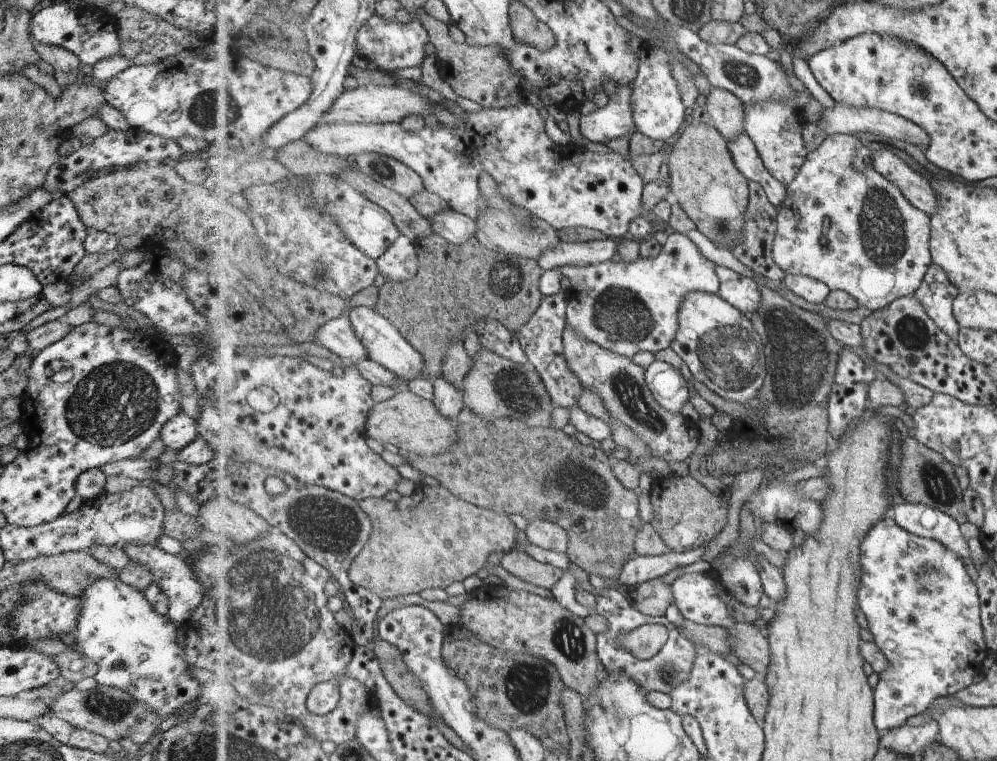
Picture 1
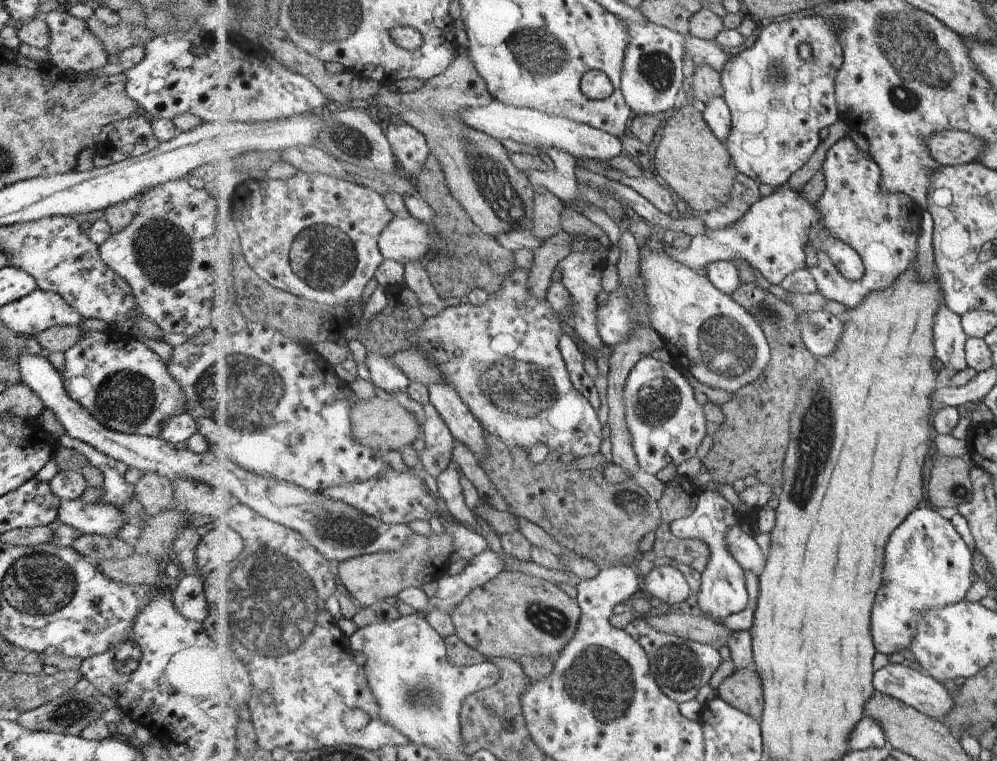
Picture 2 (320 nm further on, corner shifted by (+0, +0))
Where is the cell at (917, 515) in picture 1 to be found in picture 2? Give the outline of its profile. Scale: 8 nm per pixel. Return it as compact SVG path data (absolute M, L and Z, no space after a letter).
M921 506L909 514L887 545L884 584L873 608L873 639L879 653L910 649L925 610L965 599L977 580L973 553L951 519L943 518L933 506Z

